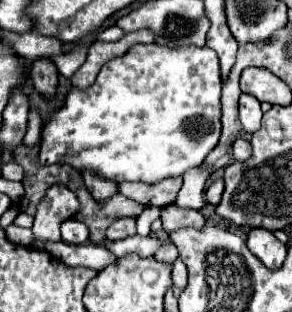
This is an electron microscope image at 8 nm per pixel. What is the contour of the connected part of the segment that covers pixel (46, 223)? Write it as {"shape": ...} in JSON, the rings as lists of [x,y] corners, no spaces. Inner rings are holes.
{"shape":[[[53,185],[49,187],[45,199],[37,205],[35,221],[33,221],[33,247],[45,249],[45,241],[61,241],[59,235],[59,225],[65,219],[71,219],[77,211],[77,197],[73,191],[69,191],[63,185]]]}

